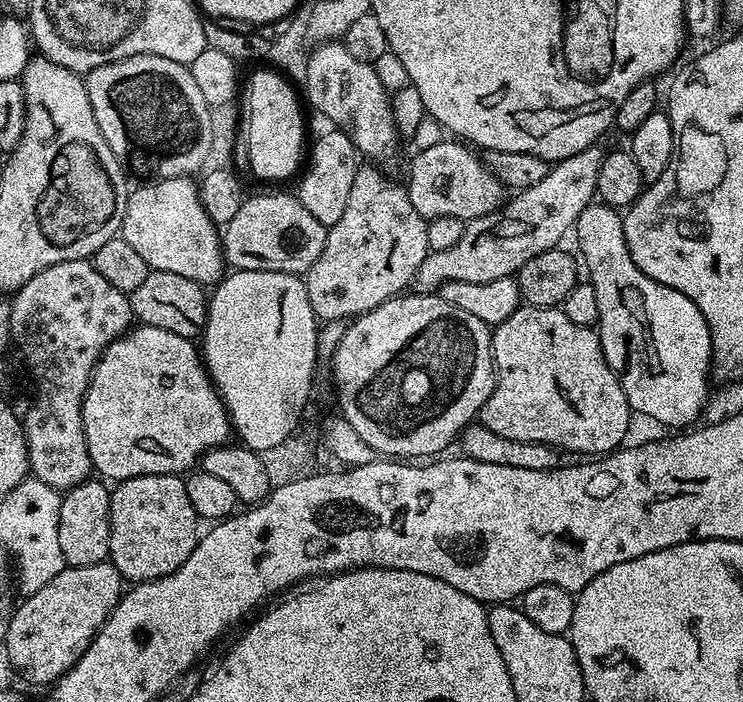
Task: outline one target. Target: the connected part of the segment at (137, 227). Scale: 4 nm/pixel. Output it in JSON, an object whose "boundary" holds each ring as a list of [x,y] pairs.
{"boundary":[[[179,176],[141,184],[144,184],[141,188],[133,187],[128,193],[128,205],[122,229],[124,240],[130,242],[130,246],[134,246],[134,250],[138,250],[138,254],[142,254],[149,269],[170,274],[182,274],[182,278],[190,278],[205,286],[215,285],[226,272],[222,232],[203,208],[197,181],[192,176]]]}

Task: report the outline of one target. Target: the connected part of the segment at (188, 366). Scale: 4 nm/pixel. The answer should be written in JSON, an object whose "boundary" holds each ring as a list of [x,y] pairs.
{"boundary":[[[140,324],[125,332],[123,336],[119,336],[113,344],[108,345],[103,355],[100,356],[96,369],[92,371],[92,381],[84,399],[82,424],[93,469],[105,481],[119,482],[121,480],[129,480],[135,476],[145,476],[146,474],[166,474],[167,476],[184,474],[189,470],[195,469],[200,457],[205,456],[210,449],[229,443],[230,437],[234,432],[232,422],[228,419],[228,412],[224,408],[224,403],[220,401],[220,396],[212,384],[212,378],[208,375],[208,369],[204,366],[201,349],[197,345],[195,348],[192,344],[195,343],[182,334],[170,334],[170,330],[158,330],[158,326]]]}

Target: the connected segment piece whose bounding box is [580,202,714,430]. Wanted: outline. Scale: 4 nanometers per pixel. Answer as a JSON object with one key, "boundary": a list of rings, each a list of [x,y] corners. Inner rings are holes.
{"boundary":[[[596,202],[584,211],[582,220],[585,225],[592,224],[592,236],[581,238],[580,252],[588,263],[587,279],[598,294],[598,335],[602,354],[610,370],[614,370],[628,399],[629,408],[633,412],[658,418],[668,430],[680,430],[685,426],[695,425],[701,419],[705,405],[709,403],[708,376],[710,380],[710,373],[714,368],[712,339],[702,310],[698,310],[698,306],[694,306],[694,302],[690,302],[686,294],[678,294],[678,290],[662,286],[662,282],[638,270],[628,249],[624,221],[617,209]]]}

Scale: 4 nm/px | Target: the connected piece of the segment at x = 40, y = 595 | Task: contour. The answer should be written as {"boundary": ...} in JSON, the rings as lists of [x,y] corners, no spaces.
{"boundary":[[[111,562],[95,564],[94,566],[78,566],[70,568],[65,566],[61,572],[42,590],[33,596],[24,596],[16,605],[16,613],[10,621],[10,630],[6,633],[3,651],[8,653],[12,668],[16,674],[24,675],[32,684],[45,684],[51,686],[66,675],[78,662],[78,658],[90,646],[96,637],[96,631],[106,622],[108,615],[122,595],[122,577],[118,569]]]}

